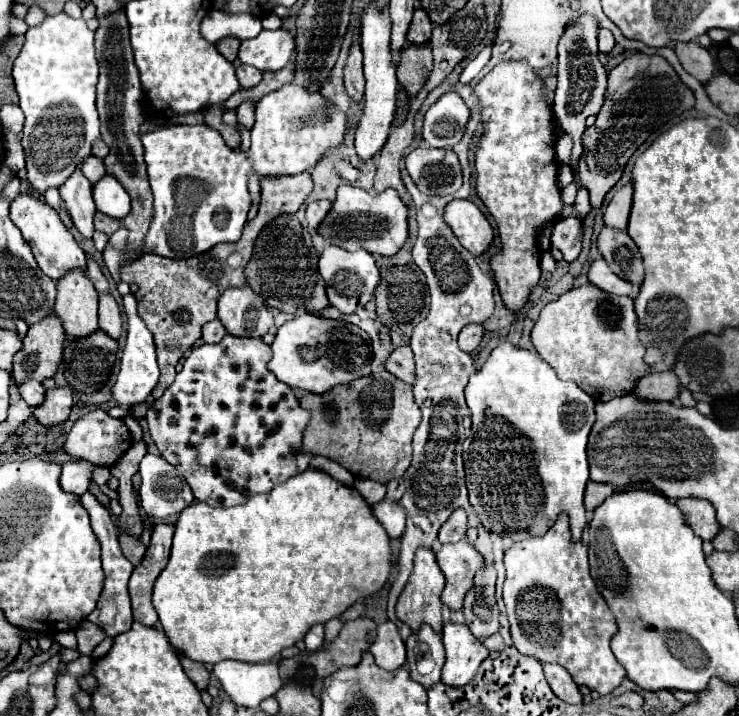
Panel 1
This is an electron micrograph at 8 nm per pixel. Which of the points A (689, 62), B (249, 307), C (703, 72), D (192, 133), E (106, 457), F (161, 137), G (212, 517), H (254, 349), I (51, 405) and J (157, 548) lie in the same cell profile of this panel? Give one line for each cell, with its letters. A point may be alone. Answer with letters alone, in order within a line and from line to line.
A C
B
D F
E
G
H
I
J

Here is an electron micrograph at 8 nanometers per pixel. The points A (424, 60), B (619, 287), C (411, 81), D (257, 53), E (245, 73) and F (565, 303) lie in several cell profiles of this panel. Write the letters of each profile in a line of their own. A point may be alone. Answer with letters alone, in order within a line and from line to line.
A C
B
D
E
F

